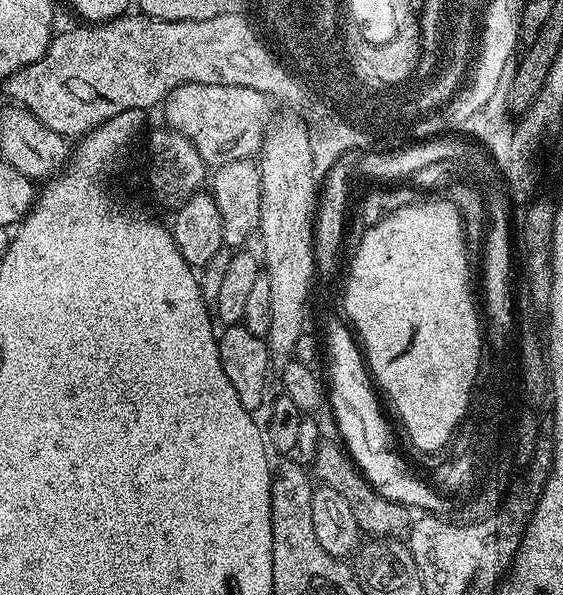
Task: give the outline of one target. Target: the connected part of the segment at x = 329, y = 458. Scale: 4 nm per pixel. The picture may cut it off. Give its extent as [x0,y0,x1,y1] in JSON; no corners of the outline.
[310,439,412,538]

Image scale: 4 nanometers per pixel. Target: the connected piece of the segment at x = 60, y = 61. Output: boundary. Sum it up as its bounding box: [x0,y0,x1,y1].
[3,14,188,138]

